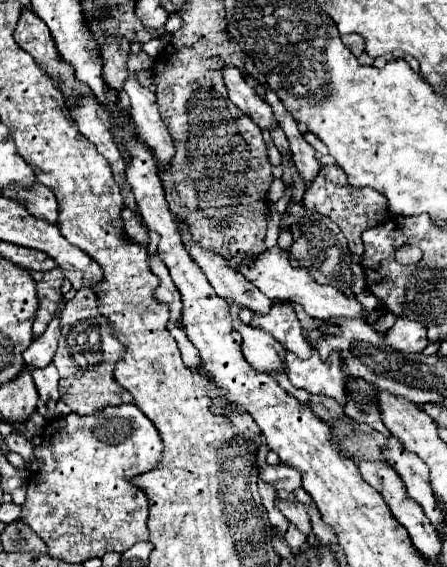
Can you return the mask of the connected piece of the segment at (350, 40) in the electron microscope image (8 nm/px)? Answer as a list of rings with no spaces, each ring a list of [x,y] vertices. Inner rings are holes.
[[[350,33],[350,35],[342,35],[342,41],[350,47],[350,51],[358,57],[364,51],[364,37],[358,33]]]

